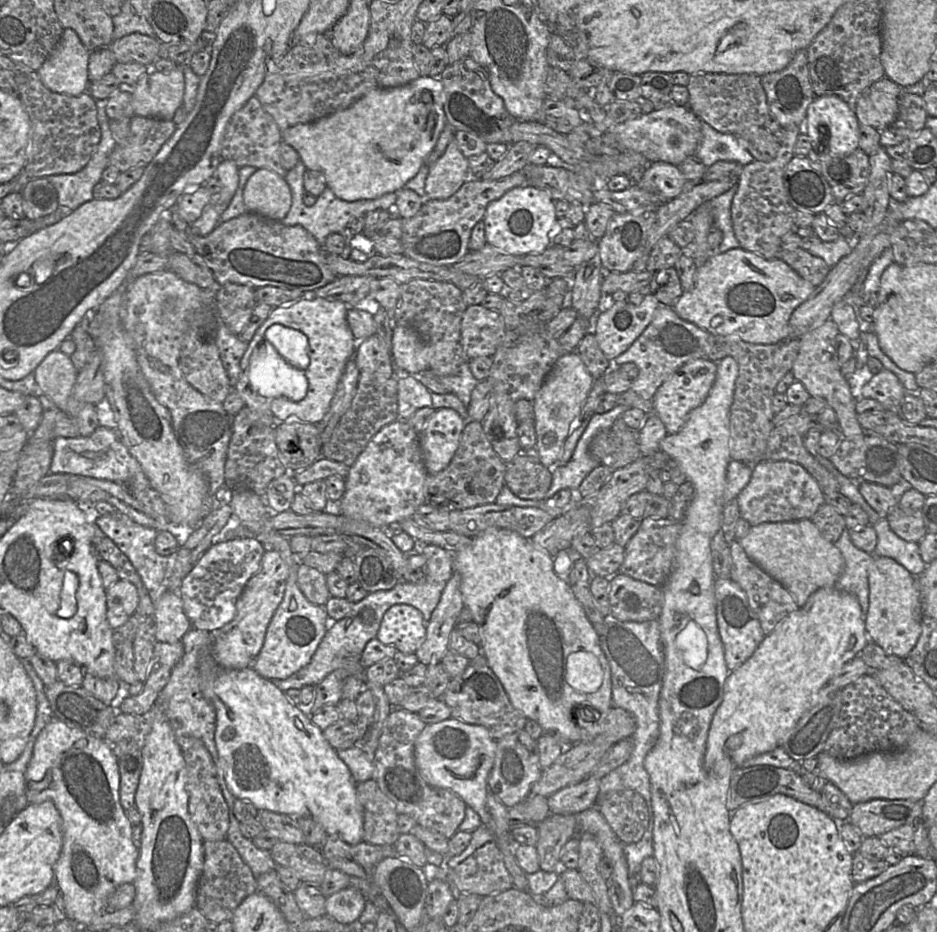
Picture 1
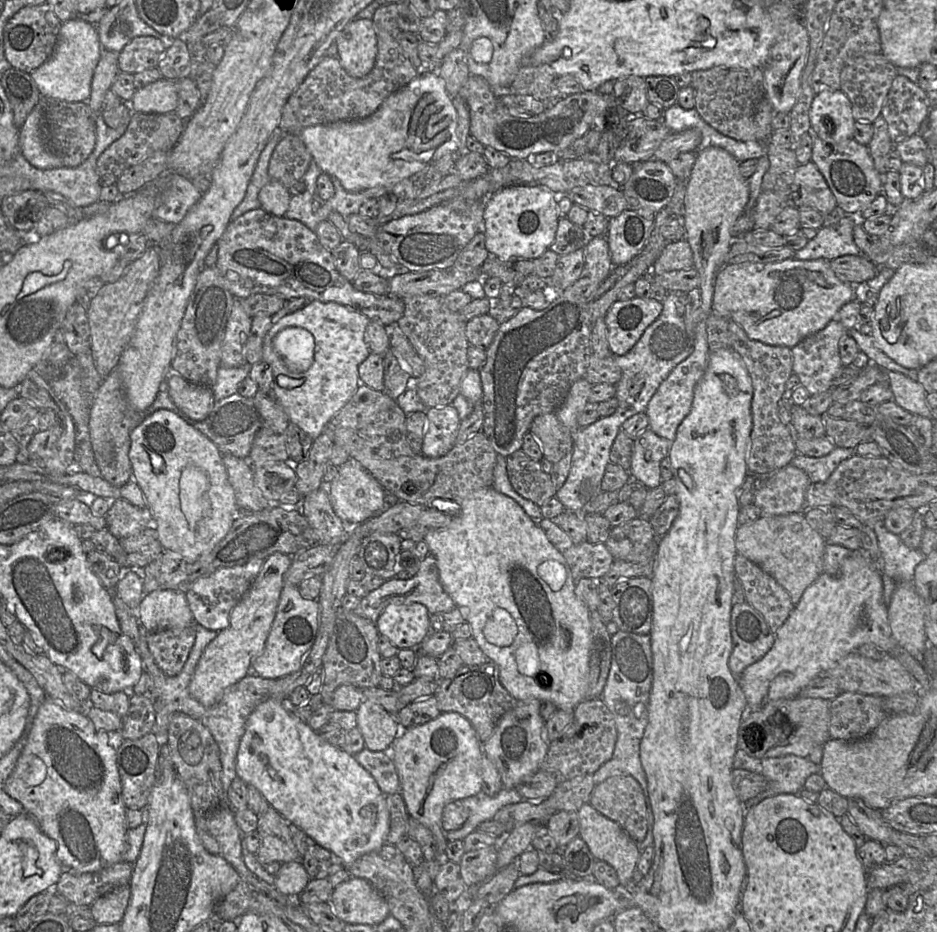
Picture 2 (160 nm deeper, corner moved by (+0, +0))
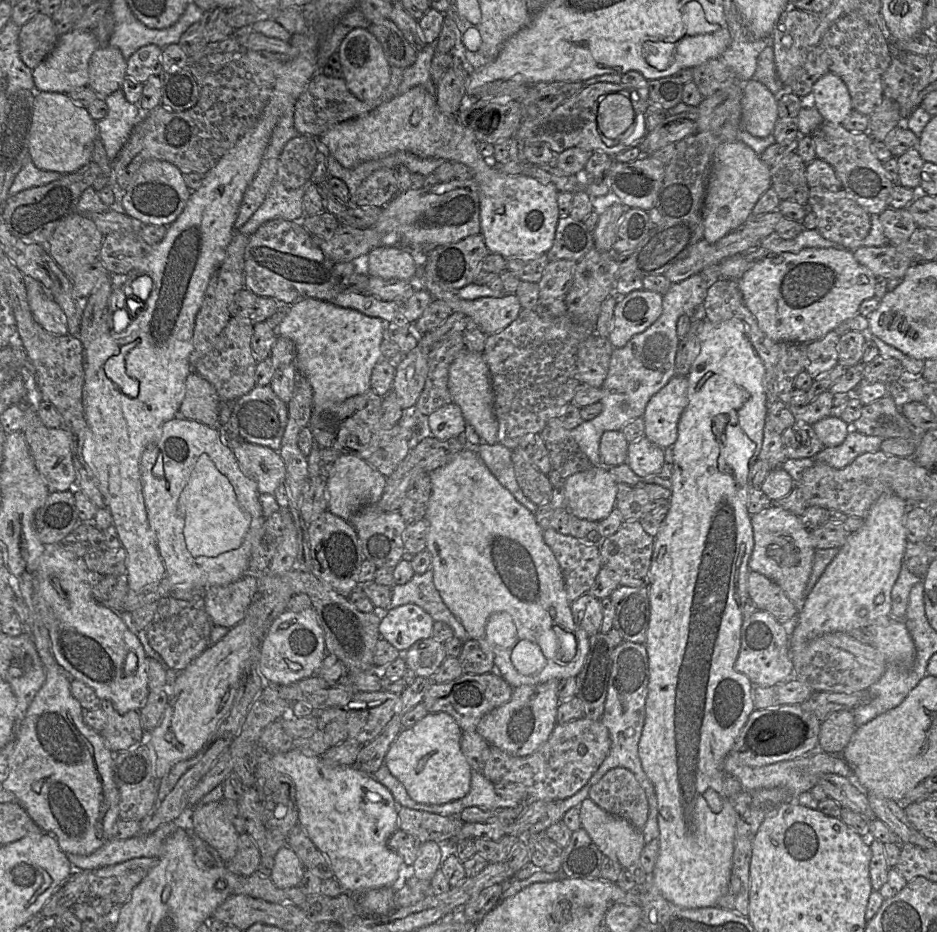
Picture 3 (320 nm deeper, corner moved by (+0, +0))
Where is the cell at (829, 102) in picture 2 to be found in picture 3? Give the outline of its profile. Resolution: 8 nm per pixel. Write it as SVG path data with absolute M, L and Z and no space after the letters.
M833 72L815 82L809 103L818 109L824 122L835 124L842 124L853 110L847 85Z

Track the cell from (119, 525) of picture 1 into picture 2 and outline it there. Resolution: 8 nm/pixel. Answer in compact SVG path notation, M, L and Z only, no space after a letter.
M111 500L112 505L105 515L107 530L117 539L122 540L142 532L153 525L152 515L147 508L133 506L127 500Z

